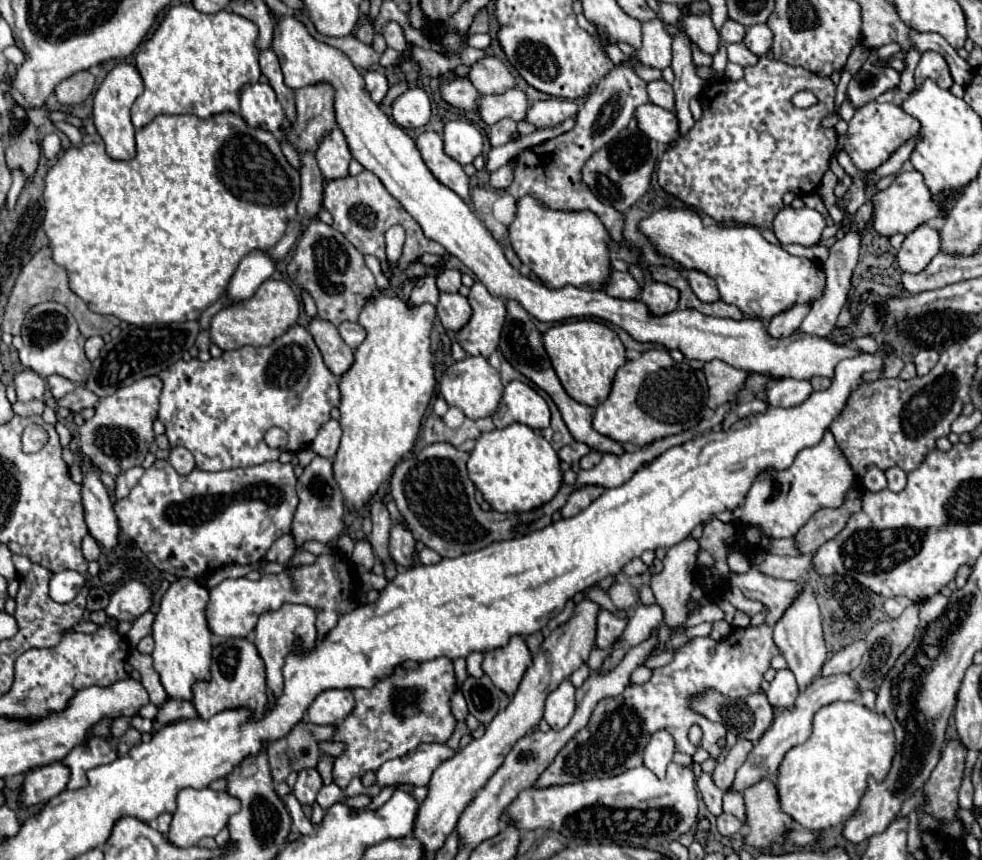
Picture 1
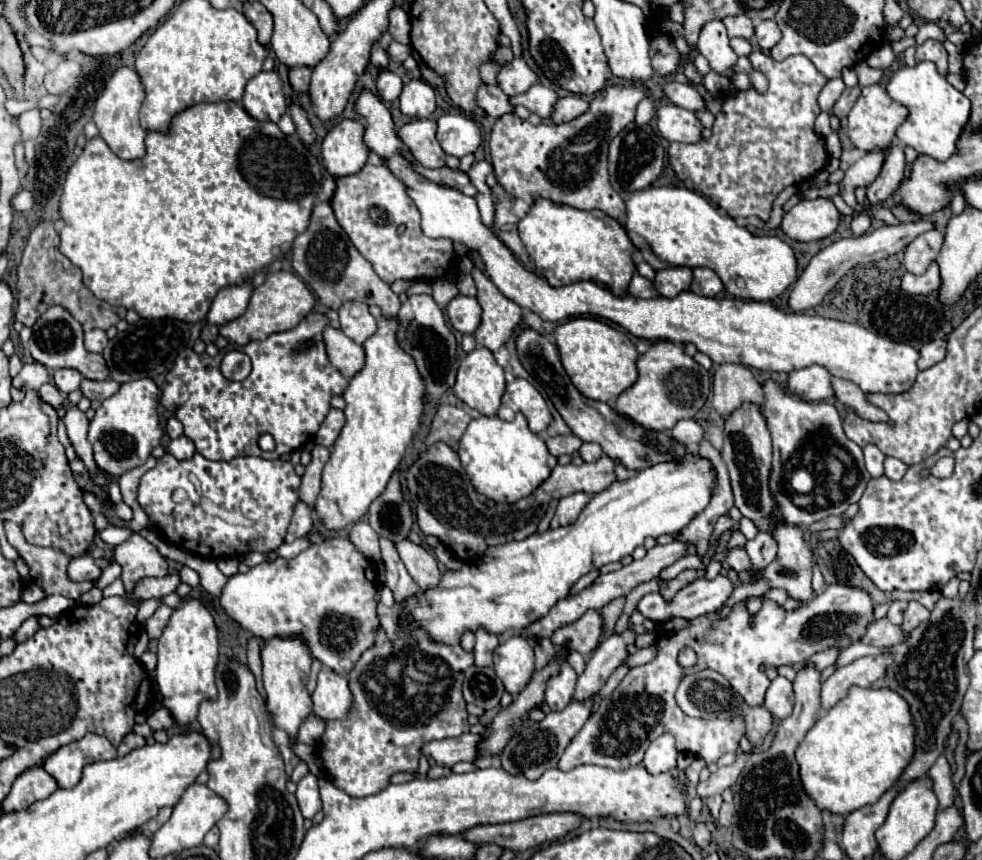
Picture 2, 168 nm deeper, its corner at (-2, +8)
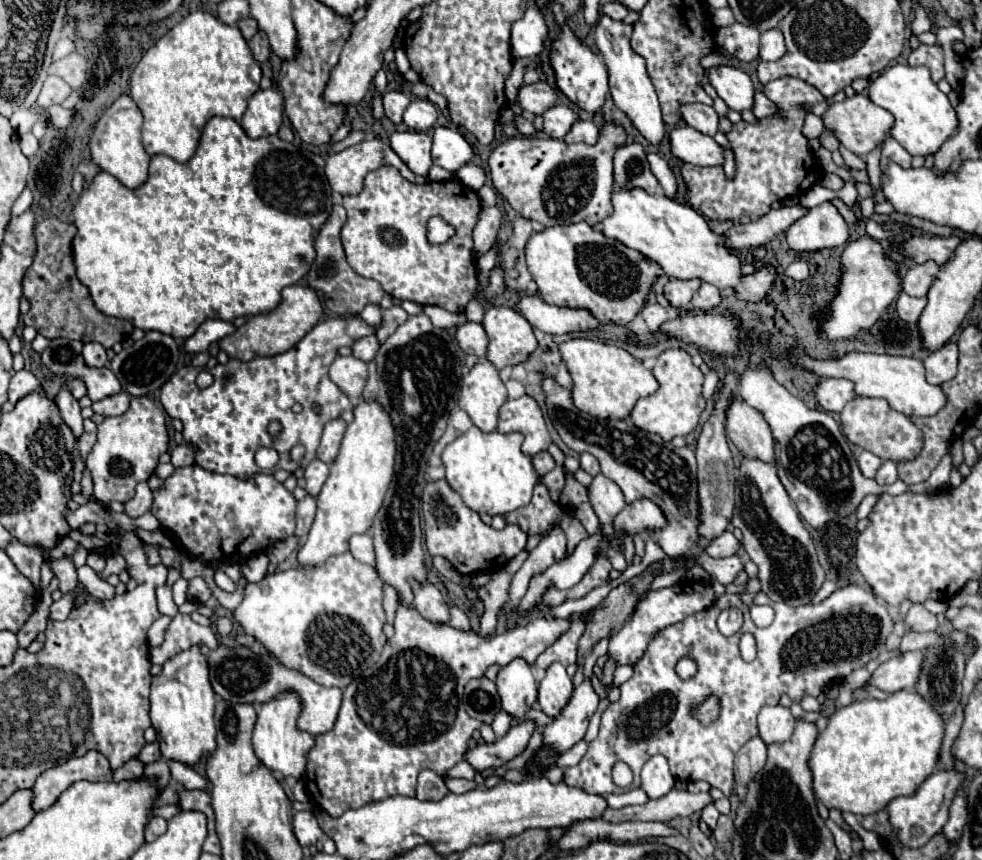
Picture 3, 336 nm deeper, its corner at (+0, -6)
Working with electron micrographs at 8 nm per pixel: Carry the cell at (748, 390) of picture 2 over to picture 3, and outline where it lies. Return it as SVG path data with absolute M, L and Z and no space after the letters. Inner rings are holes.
M736 396L726 408L726 434L744 456L774 462L774 440L760 410Z

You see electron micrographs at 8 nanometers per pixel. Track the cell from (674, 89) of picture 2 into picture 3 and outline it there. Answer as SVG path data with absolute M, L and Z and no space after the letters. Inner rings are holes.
M682 104L680 106L680 116L688 126L700 130L702 134L714 136L716 130L718 130L718 114L714 112L712 106L706 106L706 104Z

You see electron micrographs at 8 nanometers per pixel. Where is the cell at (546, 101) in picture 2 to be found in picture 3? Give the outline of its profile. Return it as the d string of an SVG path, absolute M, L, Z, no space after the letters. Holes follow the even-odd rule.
M552 106L542 114L544 120L544 134L548 134L550 138L562 138L568 128L578 120L578 116L568 108L568 106Z

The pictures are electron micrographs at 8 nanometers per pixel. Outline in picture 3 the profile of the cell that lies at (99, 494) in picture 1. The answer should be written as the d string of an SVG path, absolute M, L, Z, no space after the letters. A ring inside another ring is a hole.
M62 388L60 394L58 394L58 408L60 408L60 414L62 414L62 420L70 426L74 438L78 440L84 432L84 420L82 420L82 414L80 414L80 406L78 406L78 400L72 398L72 394Z

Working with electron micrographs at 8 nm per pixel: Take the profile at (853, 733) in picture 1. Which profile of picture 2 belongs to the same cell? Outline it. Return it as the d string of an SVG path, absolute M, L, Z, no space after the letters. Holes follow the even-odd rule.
M852 686L848 696L824 712L818 722L808 730L806 738L796 750L796 760L800 764L800 778L808 796L816 802L820 810L830 810L834 814L850 814L862 806L878 802L878 798L890 790L902 776L902 770L910 764L914 756L914 718L910 714L910 704L900 694L890 688L860 688Z

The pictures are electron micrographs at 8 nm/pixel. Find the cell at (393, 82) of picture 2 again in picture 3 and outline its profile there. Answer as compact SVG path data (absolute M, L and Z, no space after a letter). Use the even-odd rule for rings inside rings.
M402 90L384 92L384 114L386 114L394 124L400 124L400 122L402 122L402 112L406 110L408 104L410 104L410 96L404 94Z

